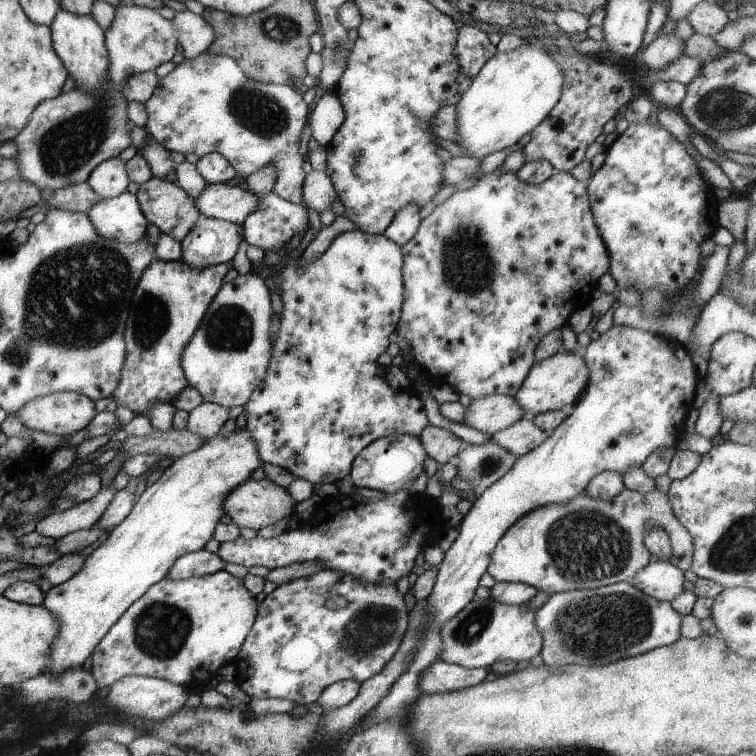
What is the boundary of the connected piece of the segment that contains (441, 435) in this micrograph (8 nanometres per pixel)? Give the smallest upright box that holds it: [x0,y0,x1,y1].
[417,424,468,465]

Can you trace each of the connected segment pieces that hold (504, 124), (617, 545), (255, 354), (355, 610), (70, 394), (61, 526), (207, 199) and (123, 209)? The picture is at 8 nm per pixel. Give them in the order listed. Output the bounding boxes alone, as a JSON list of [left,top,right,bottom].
[[453,45,562,157],[486,487,693,593],[180,272,272,410],[234,569,407,708],[15,391,95,435],[34,482,117,540],[195,183,262,225],[85,191,148,245]]

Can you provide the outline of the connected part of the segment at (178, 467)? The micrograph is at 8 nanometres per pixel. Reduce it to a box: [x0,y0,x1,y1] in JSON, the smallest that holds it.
[41,427,261,675]

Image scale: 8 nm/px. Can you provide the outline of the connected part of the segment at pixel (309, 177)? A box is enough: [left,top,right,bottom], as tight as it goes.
[301,169,338,216]

